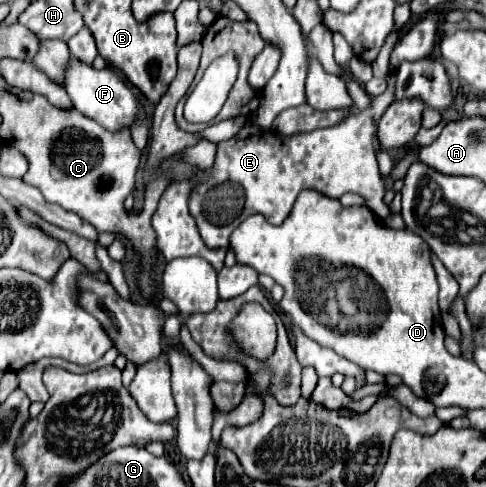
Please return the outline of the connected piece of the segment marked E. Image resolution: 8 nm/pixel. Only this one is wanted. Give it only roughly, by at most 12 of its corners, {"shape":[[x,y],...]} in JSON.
{"shape":[[394,81],[334,127],[246,125],[190,199],[206,247],[256,213],[280,225],[306,187],[392,211],[372,133]]}

